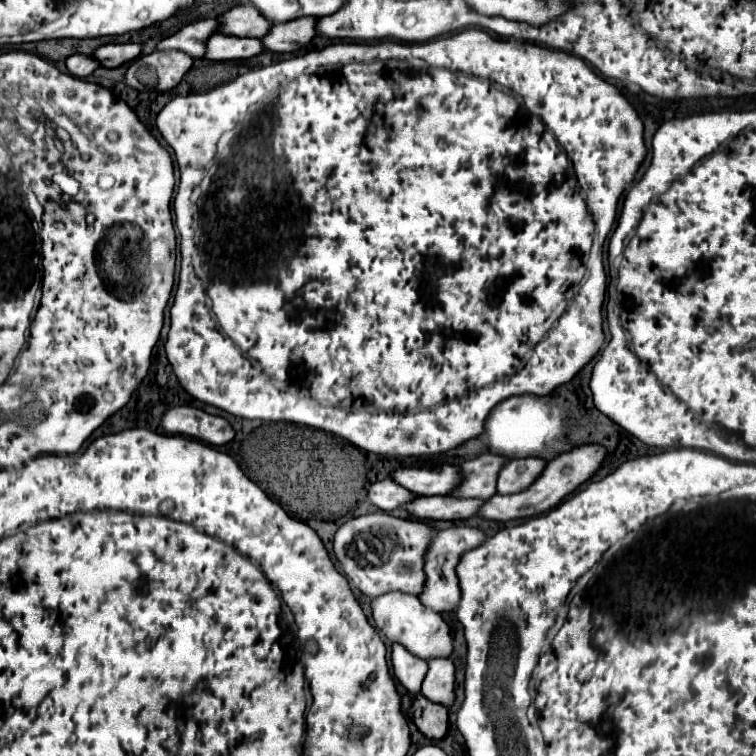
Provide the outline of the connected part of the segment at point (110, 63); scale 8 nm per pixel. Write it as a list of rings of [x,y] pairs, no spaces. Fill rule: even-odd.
[[[105,44],[101,48],[97,48],[97,52],[93,54],[101,66],[105,68],[117,68],[125,62],[131,62],[135,60],[139,54],[141,54],[143,46],[141,44]]]

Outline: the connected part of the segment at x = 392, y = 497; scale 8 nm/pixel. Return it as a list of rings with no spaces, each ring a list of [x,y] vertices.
[[[393,478],[375,482],[369,488],[369,502],[375,504],[377,508],[385,510],[385,512],[391,512],[403,504],[413,502],[413,500],[417,500],[417,494],[409,492],[407,488],[397,484]]]

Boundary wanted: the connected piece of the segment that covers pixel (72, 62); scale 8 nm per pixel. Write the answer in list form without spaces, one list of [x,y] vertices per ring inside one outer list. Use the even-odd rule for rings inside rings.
[[[73,54],[65,60],[65,64],[67,64],[69,74],[73,74],[77,78],[85,78],[85,76],[93,74],[95,68],[99,68],[97,60],[93,56],[87,56],[87,54]]]

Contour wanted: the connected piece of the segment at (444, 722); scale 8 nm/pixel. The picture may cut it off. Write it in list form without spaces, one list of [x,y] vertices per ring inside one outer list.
[[[421,694],[415,698],[413,706],[411,706],[411,718],[415,722],[415,726],[431,740],[441,740],[447,736],[449,732],[449,716],[447,716],[447,708],[441,704],[433,704],[427,698],[423,698]]]

